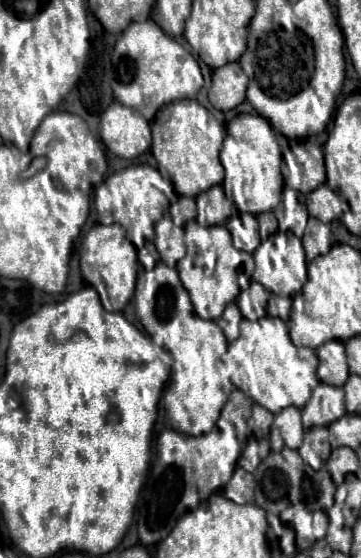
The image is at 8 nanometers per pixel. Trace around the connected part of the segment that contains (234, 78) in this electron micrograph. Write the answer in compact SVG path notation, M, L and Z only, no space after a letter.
M227 63L213 71L213 85L209 89L209 101L219 111L229 111L245 101L247 75L239 63Z

